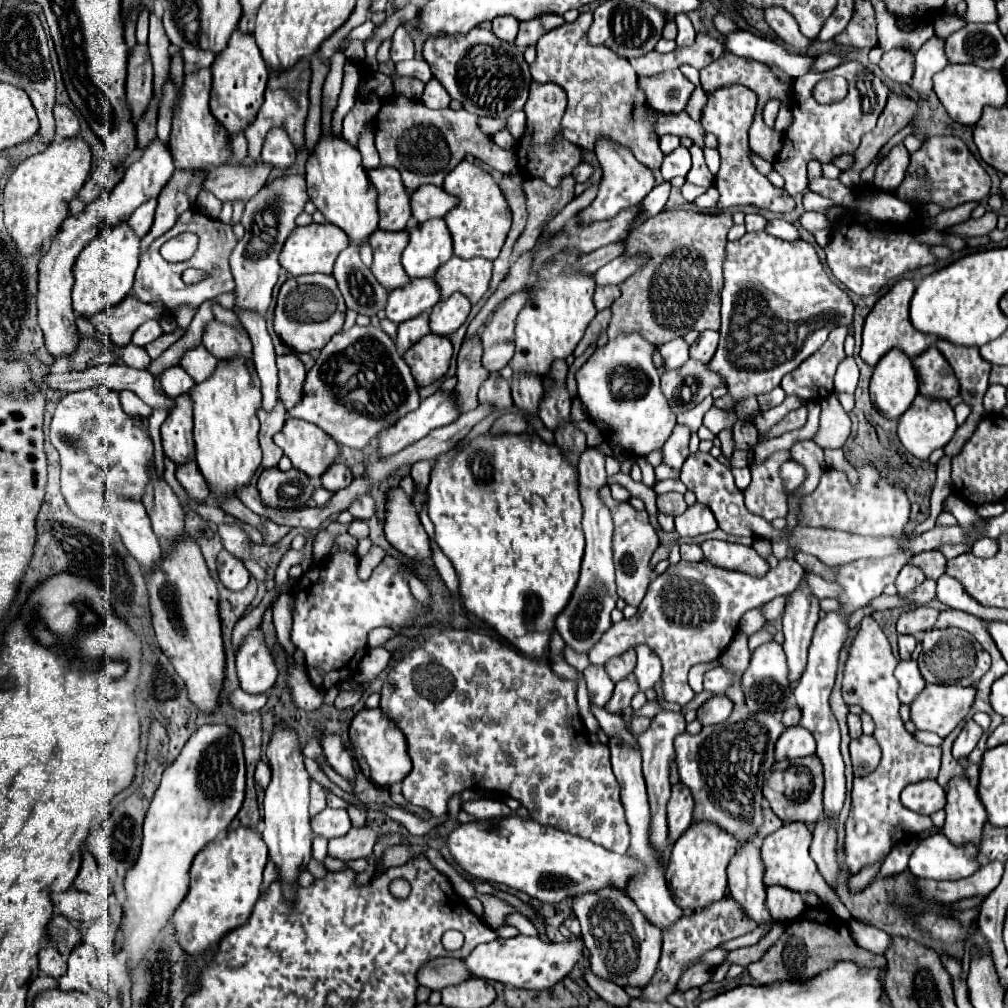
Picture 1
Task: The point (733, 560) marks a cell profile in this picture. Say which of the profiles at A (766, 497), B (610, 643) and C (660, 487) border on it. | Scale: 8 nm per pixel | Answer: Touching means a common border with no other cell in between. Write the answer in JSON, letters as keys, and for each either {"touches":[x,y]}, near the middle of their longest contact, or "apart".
{"A":"apart","B":{"touches":[734,569]},"C":"apart"}

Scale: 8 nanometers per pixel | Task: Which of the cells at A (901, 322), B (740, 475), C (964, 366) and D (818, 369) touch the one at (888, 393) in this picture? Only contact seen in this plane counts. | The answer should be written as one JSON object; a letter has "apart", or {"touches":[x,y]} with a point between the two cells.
{"A":{"touches":[891,349]},"B":"apart","C":"apart","D":"apart"}

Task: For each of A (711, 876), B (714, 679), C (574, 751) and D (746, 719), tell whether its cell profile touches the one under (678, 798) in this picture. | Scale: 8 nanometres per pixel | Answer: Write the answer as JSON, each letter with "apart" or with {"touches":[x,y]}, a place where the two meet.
{"A":{"touches":[682,834]},"B":"apart","C":"apart","D":{"touches":[691,796]}}

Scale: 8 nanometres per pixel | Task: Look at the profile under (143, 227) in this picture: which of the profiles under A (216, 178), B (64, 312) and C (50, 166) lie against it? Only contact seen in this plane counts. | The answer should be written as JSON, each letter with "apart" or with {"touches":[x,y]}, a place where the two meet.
{"A":"apart","B":{"touches":[140,205]},"C":"apart"}

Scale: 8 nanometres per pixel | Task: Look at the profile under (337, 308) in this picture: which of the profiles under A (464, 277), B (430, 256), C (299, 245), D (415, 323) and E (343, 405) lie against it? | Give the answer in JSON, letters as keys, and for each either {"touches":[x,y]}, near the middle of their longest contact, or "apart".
{"A":"apart","B":"apart","C":{"touches":[310,273]},"D":"apart","E":{"touches":[326,342]}}

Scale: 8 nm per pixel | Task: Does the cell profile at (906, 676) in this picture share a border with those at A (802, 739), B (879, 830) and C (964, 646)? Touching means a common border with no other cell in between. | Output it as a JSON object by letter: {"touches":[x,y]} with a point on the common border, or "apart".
{"A":"apart","B":{"touches":[897,682]},"C":{"touches":[920,672]}}

